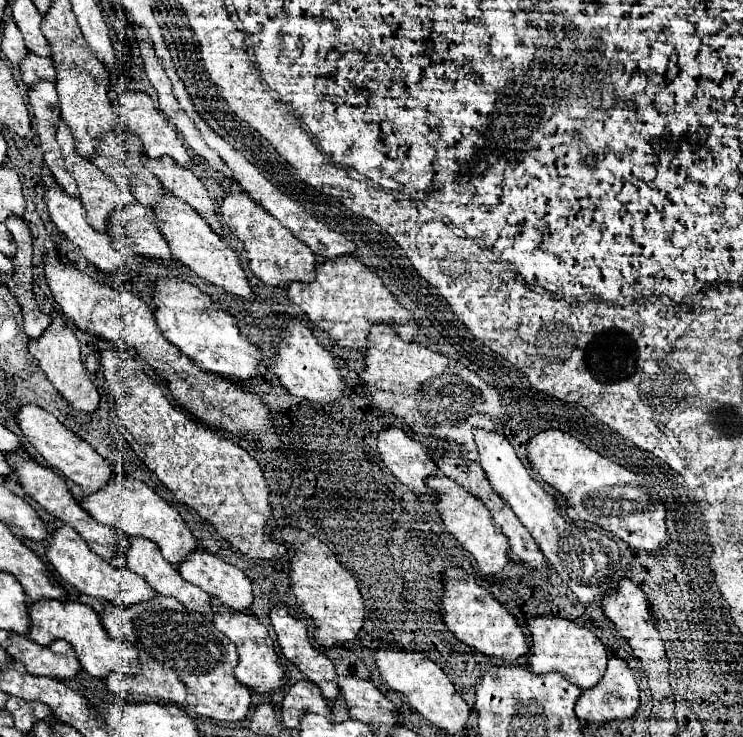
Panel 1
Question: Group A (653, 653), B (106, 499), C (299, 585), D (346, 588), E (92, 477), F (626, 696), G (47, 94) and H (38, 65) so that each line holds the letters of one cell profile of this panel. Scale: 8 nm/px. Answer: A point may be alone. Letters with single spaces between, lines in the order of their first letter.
A
B
C D
E
F
G
H

